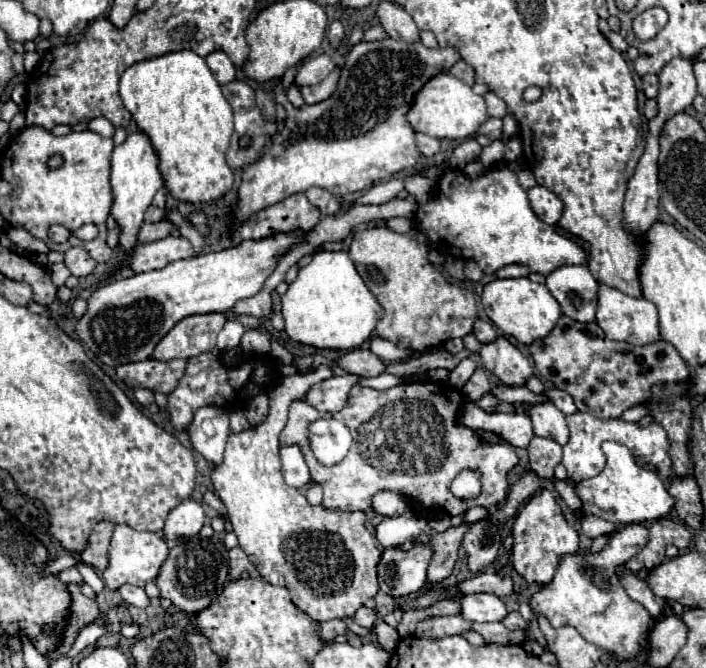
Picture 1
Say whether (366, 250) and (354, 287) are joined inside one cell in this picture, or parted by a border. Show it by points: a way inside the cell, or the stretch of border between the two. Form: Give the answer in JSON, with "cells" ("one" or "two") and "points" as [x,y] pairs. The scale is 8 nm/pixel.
{"cells":"two","points":[[347,252],[352,262],[354,262],[358,274],[364,280],[364,284],[368,286],[370,292],[374,294],[380,306],[384,309],[384,314]]}

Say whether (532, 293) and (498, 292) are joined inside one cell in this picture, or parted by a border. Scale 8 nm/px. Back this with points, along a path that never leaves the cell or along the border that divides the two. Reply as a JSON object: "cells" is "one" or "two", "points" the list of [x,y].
{"cells":"one","points":[[513,295]]}

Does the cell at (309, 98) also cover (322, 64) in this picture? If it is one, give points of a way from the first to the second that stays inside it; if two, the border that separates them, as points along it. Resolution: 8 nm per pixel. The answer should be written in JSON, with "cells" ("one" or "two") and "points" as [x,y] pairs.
{"cells":"two","points":[[301,87],[318,84],[318,82],[327,78],[328,74],[332,73],[335,66]]}

